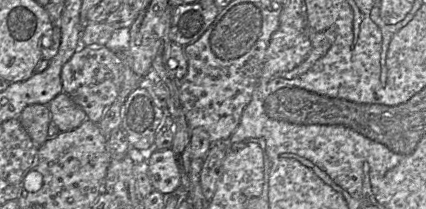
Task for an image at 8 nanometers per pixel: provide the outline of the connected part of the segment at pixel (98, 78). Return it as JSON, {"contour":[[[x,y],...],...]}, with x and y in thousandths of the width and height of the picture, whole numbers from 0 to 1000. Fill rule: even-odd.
{"contour":[[[190,215],[148,311],[143,383],[148,440],[195,522],[204,569],[230,589],[279,450],[286,397],[286,278],[251,220]]]}

